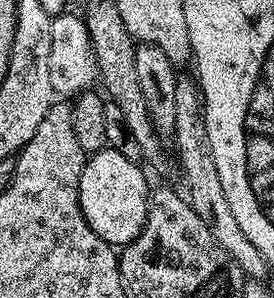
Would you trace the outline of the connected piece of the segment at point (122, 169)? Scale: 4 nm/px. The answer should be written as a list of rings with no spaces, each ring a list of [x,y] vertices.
[[[113,146],[92,153],[86,159],[85,169],[79,178],[81,209],[91,230],[95,230],[99,238],[111,245],[124,246],[131,243],[145,225],[151,184],[145,181],[141,166],[138,161],[123,158],[121,151]]]

